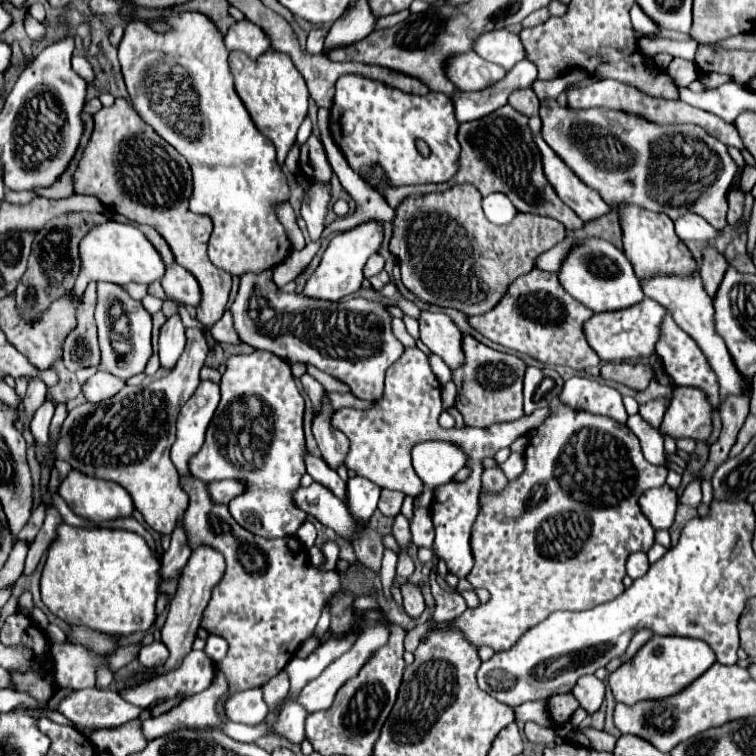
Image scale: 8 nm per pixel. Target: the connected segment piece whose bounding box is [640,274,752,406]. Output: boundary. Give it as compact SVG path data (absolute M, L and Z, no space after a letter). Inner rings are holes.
M698 274L690 276L690 278L658 276L658 278L652 278L650 282L640 280L640 284L644 288L644 294L648 298L656 300L658 304L662 304L672 314L674 322L688 336L692 336L696 340L696 344L708 358L708 364L712 366L712 370L718 378L718 384L720 384L720 406L722 406L722 402L726 402L728 394L752 394L752 382L742 382L742 374L738 374L738 370L734 370L734 362L730 358L730 352L726 350L726 342L722 342L722 338L718 338L718 332L714 330L714 306L712 306L712 300L706 296Z

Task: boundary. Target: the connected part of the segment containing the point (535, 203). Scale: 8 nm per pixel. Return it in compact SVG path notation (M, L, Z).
M506 104L480 120L460 124L458 142L462 146L460 170L450 182L386 188L384 190L386 202L396 210L402 204L402 200L412 194L424 196L432 192L444 192L456 184L472 184L480 190L482 196L488 196L492 192L504 192L520 212L532 212L532 214L556 218L568 230L580 230L584 226L582 218L578 218L578 214L574 214L574 210L570 210L570 206L566 206L558 198L558 194L554 194L554 188L550 186L550 182L546 182L546 176L542 170L542 154L538 146L534 146L528 118L524 114L516 112L512 106Z

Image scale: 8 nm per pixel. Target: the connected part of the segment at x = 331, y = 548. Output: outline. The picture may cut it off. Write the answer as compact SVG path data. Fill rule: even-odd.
M326 540L320 550L328 558L328 562L324 564L324 570L334 570L336 562L338 562L338 552L340 552L340 546L336 544L336 540Z

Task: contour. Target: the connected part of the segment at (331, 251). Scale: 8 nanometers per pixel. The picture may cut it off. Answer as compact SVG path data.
M368 220L368 222L362 222L362 224L358 224L358 226L354 226L354 228L346 230L346 232L336 234L330 240L328 248L326 248L320 266L308 278L308 282L306 282L304 290L302 290L302 296L336 302L336 300L340 300L344 296L350 296L356 290L360 290L362 280L364 280L362 270L364 270L368 258L372 254L378 254L380 246L382 246L382 240L384 240L384 226L378 220Z

